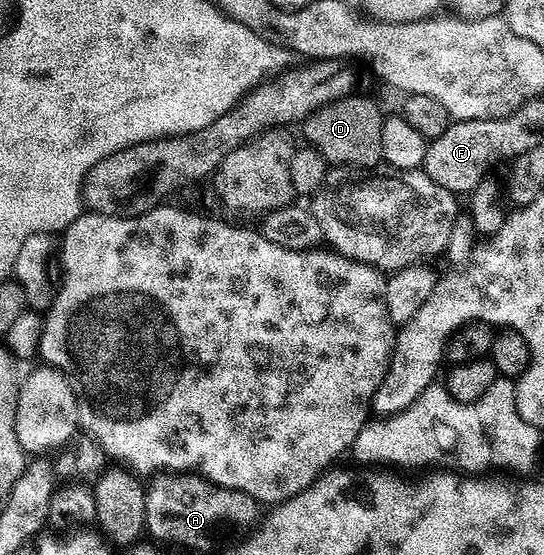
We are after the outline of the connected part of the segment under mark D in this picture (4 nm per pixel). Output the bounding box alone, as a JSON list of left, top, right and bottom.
[304,96,386,166]

